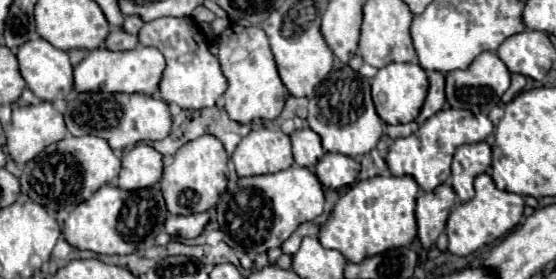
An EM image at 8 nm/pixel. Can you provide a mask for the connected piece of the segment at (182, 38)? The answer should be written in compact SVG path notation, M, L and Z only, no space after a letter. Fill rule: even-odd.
M160 18L140 28L138 40L142 46L158 48L166 58L166 68L160 80L160 98L168 104L178 104L184 110L200 110L214 106L226 92L228 84L220 70L218 58L210 54L206 36L198 30L192 18Z

